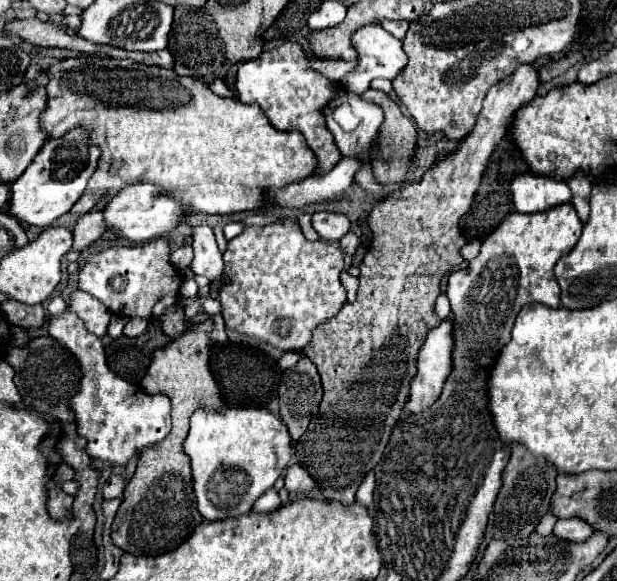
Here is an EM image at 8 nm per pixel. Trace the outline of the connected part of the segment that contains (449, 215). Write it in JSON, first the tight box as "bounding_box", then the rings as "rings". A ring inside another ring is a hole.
{"bounding_box":[295,63,537,505],"rings":[[[533,63],[519,65],[513,77],[507,77],[489,89],[471,133],[449,157],[437,161],[429,171],[425,171],[419,183],[407,183],[387,193],[371,207],[369,225],[375,237],[371,249],[359,265],[361,275],[357,299],[355,303],[345,303],[335,317],[321,323],[313,331],[313,341],[303,349],[303,353],[315,363],[325,393],[319,407],[319,421],[311,421],[305,435],[299,437],[295,445],[295,457],[297,463],[301,463],[313,475],[325,499],[351,505],[355,501],[355,491],[365,477],[365,469],[369,471],[379,463],[391,429],[401,417],[401,407],[405,407],[405,401],[409,401],[409,381],[413,379],[417,367],[421,341],[425,341],[425,333],[429,333],[433,325],[441,323],[433,311],[433,303],[439,295],[439,283],[445,273],[457,269],[459,263],[463,263],[459,249],[465,245],[465,239],[459,231],[459,217],[469,211],[489,157],[497,143],[505,137],[505,125],[509,125],[513,113],[523,103],[535,97],[537,87],[537,67]]]}

